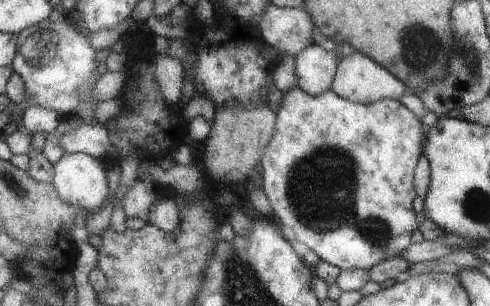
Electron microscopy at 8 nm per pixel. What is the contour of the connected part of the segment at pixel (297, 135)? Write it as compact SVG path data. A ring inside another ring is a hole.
M298 86L295 90L283 93L279 111L276 113L276 123L273 138L268 142L261 154L261 186L269 199L274 216L282 229L285 229L292 240L297 240L310 248L320 261L325 261L345 269L369 270L382 260L396 257L412 243L411 235L418 228L416 212L413 210L413 200L416 198L414 187L414 170L424 154L423 128L417 116L395 99L379 99L372 103L361 104L337 96L329 90L326 93L311 96Z

